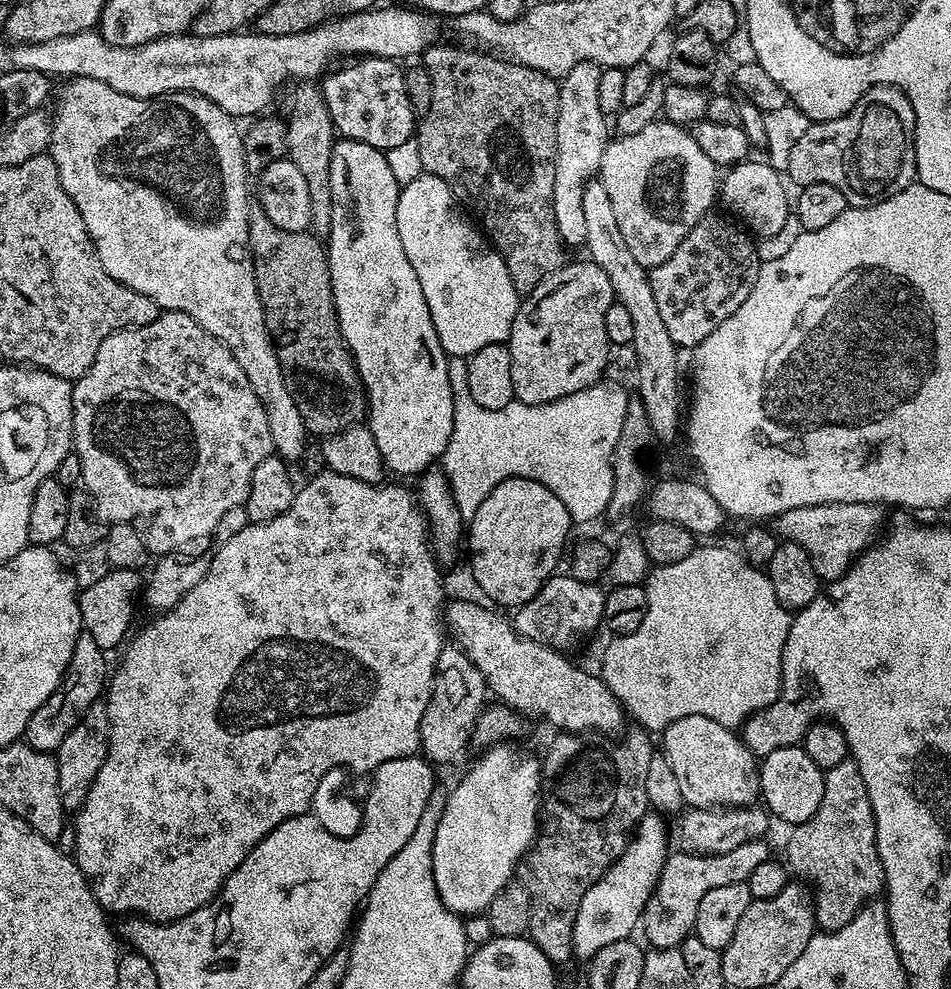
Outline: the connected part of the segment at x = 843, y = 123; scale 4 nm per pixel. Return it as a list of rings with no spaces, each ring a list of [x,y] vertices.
[[[880,84],[869,92],[862,93],[856,99],[856,105],[846,114],[833,120],[817,120],[809,123],[806,134],[802,134],[794,150],[790,150],[786,176],[789,181],[792,179],[796,186],[806,184],[834,186],[834,190],[842,190],[849,205],[857,208],[868,208],[879,200],[885,200],[906,190],[906,186],[910,186],[918,176],[916,115],[914,106],[910,106],[910,98],[906,98],[901,88]]]

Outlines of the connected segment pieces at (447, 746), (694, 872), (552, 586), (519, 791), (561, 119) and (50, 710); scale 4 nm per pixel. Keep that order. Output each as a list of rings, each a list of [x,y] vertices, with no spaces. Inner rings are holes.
[[[444,647],[438,654],[432,697],[420,723],[420,746],[423,755],[433,765],[441,766],[458,759],[464,747],[473,743],[472,731],[486,707],[484,696],[486,685],[478,666],[474,666],[474,662],[470,662],[468,655],[460,648]]]
[[[767,839],[742,842],[735,850],[721,856],[695,856],[683,850],[676,850],[665,859],[660,877],[652,896],[644,904],[642,932],[652,948],[679,948],[684,937],[696,927],[698,902],[704,895],[718,886],[742,884],[762,862],[770,859]]]
[[[639,535],[628,536],[620,545],[615,545],[612,561],[606,570],[602,583],[578,582],[570,574],[554,574],[530,598],[530,602],[520,605],[514,612],[514,627],[526,638],[547,644],[549,648],[568,650],[572,640],[588,636],[596,627],[601,627],[604,607],[609,590],[623,584],[644,584],[650,576],[650,561]]]
[[[508,742],[489,747],[485,751],[488,753],[461,780],[451,785],[444,813],[434,834],[432,861],[436,889],[444,905],[461,918],[487,913],[494,894],[508,885],[511,877],[508,875],[517,871],[524,858],[526,842],[534,836],[534,806],[540,803],[542,764],[537,757],[535,760],[532,756],[523,756],[512,747],[516,746]]]
[[[583,60],[581,64],[574,66],[574,70],[570,70],[558,80],[560,89],[552,205],[560,242],[569,249],[579,249],[586,242],[586,213],[582,210],[582,190],[599,173],[602,154],[610,143],[610,124],[602,106],[598,106],[598,78],[601,71],[599,64]]]
[[[81,634],[74,642],[74,654],[70,654],[68,668],[64,672],[64,678],[60,681],[60,687],[34,714],[28,723],[28,729],[24,731],[23,743],[34,746],[34,750],[39,752],[50,752],[55,754],[62,746],[66,734],[78,726],[78,722],[90,710],[90,706],[97,703],[105,695],[106,681],[110,676],[110,664],[105,649],[94,642],[87,634]]]

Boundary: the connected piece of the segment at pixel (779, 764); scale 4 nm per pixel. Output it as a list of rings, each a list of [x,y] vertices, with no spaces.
[[[803,746],[776,748],[774,754],[766,754],[759,761],[758,771],[763,807],[775,819],[777,816],[778,819],[785,820],[788,826],[795,826],[806,822],[806,818],[818,810],[818,802],[822,802],[825,769],[818,767]]]

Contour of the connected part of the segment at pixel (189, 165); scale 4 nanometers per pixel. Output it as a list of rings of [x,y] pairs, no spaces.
[[[74,76],[63,81],[64,84],[60,88],[60,97],[56,100],[56,112],[52,122],[52,137],[48,142],[48,152],[53,162],[58,166],[58,178],[62,182],[62,190],[66,190],[66,194],[70,194],[70,198],[74,202],[74,206],[78,206],[78,214],[82,214],[82,222],[86,222],[86,230],[92,239],[92,245],[96,248],[98,258],[102,262],[102,266],[106,270],[106,274],[110,274],[110,278],[114,278],[118,282],[125,284],[130,290],[138,290],[138,294],[146,294],[146,298],[153,300],[162,310],[169,312],[181,312],[190,318],[194,318],[194,322],[198,322],[198,326],[202,326],[202,330],[206,330],[206,334],[214,334],[214,338],[218,338],[218,342],[222,342],[222,346],[226,346],[226,350],[230,350],[230,354],[234,354],[234,362],[238,362],[238,366],[242,366],[242,374],[246,374],[246,379],[250,382],[250,387],[254,390],[254,394],[258,394],[258,402],[262,402],[262,410],[266,410],[266,422],[270,425],[270,442],[272,443],[272,451],[282,460],[289,462],[299,462],[303,456],[310,441],[310,433],[306,422],[302,422],[302,414],[298,410],[294,398],[290,398],[290,390],[286,386],[286,382],[282,378],[282,366],[278,362],[278,354],[272,347],[272,339],[268,336],[268,327],[264,321],[264,307],[260,301],[258,294],[258,286],[254,278],[254,270],[252,269],[252,258],[248,251],[248,210],[250,201],[248,201],[248,192],[250,196],[250,184],[248,188],[248,179],[250,173],[248,165],[244,162],[244,137],[241,129],[236,129],[237,121],[230,115],[226,114],[214,102],[210,102],[204,96],[196,96],[193,92],[171,92],[165,96],[155,96],[149,100],[142,98],[130,98],[126,94],[118,94],[118,90],[114,90],[106,82],[98,82],[98,78],[86,78],[85,76]]]

